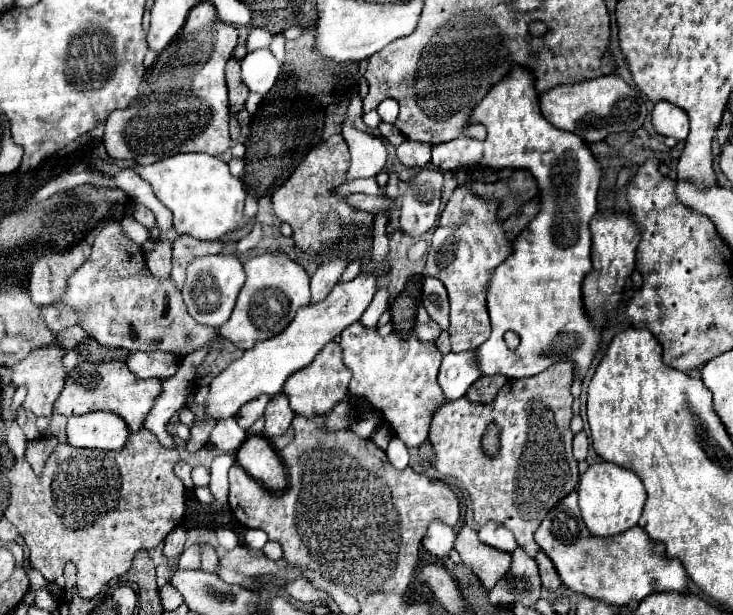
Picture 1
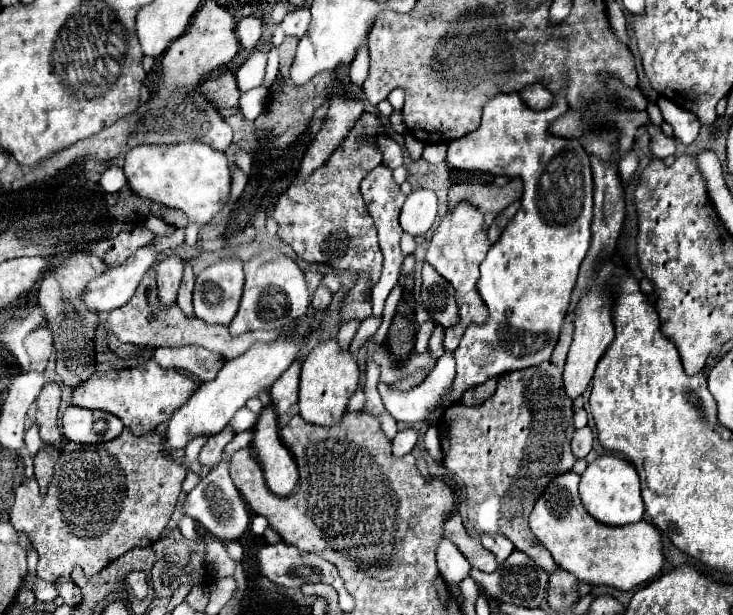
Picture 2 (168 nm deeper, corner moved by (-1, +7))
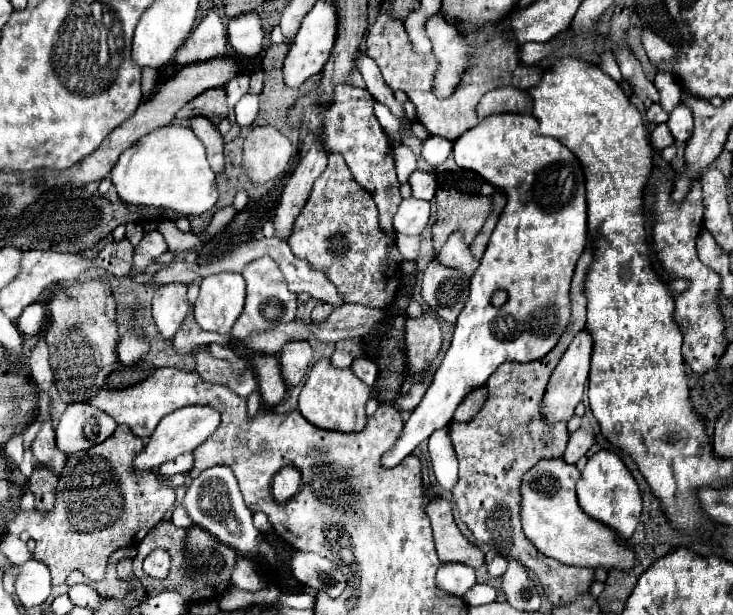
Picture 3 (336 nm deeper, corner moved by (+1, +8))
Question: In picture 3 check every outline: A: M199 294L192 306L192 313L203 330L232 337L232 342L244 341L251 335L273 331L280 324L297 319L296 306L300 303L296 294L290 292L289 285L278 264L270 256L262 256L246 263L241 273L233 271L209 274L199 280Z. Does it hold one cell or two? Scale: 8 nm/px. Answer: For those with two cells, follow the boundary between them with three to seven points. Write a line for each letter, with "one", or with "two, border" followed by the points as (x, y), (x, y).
A: two, border (241, 273), (245, 284), (244, 304), (242, 311), (231, 327), (230, 335)

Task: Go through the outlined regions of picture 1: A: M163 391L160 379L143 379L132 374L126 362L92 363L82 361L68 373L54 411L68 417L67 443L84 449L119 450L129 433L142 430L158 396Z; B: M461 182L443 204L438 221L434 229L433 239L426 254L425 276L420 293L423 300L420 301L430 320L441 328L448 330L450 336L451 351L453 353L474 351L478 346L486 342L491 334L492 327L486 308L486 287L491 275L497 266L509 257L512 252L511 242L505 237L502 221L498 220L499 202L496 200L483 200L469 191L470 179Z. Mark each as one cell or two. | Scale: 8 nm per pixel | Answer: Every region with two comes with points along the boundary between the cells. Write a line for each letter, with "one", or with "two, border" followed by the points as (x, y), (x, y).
A: two, border (68, 417), (98, 410), (111, 411), (124, 422), (130, 432)
B: two, border (425, 275), (436, 277), (446, 290), (449, 302), (448, 329)

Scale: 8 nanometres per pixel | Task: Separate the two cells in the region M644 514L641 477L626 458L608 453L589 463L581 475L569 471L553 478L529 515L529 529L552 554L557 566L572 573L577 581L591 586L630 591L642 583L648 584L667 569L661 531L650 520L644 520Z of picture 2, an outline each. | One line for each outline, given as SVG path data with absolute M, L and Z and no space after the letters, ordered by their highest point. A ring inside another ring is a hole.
M608 453L589 463L581 474L579 497L584 510L599 523L623 527L641 521L645 508L641 497L641 477L626 458Z
M574 471L553 478L529 515L530 531L552 554L557 566L572 573L579 582L620 591L648 584L663 574L667 569L667 557L661 531L643 518L623 527L599 523L584 510L579 497L580 480L581 475Z

